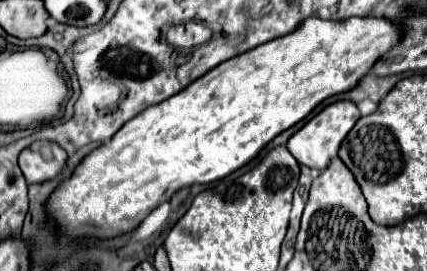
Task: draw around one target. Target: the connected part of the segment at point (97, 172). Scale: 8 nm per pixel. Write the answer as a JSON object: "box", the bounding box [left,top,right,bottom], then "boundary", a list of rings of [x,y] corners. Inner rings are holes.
{"box":[47,17,403,237],"boundary":[[[309,17],[309,19],[303,19],[301,21],[301,29],[295,29],[291,31],[289,35],[283,35],[283,37],[277,37],[273,41],[267,41],[251,51],[245,51],[243,55],[237,55],[229,61],[223,61],[221,65],[217,65],[213,71],[205,73],[203,77],[195,79],[191,85],[187,85],[181,93],[177,93],[175,97],[169,97],[157,105],[151,105],[149,109],[145,109],[143,113],[139,113],[133,121],[127,121],[115,135],[109,143],[97,147],[95,151],[91,151],[81,163],[79,167],[75,169],[75,173],[63,181],[59,185],[59,189],[51,195],[51,199],[47,201],[47,215],[53,217],[55,225],[59,225],[59,229],[67,235],[95,235],[95,237],[115,237],[115,235],[121,235],[123,231],[131,231],[135,229],[161,201],[169,201],[173,197],[173,193],[181,187],[191,187],[195,183],[211,183],[211,181],[217,181],[217,179],[223,179],[227,177],[229,173],[241,169],[243,165],[247,165],[251,159],[255,159],[259,155],[259,151],[271,141],[275,139],[279,133],[283,133],[285,129],[297,125],[299,121],[303,121],[323,99],[331,97],[331,95],[339,95],[339,93],[345,93],[345,91],[351,91],[353,87],[357,87],[357,83],[373,69],[377,57],[381,59],[385,53],[389,53],[397,41],[401,41],[401,31],[403,27],[399,23],[393,23],[385,17],[349,17],[349,19],[343,19],[343,21],[325,21],[325,19],[319,19],[319,17]]]}

